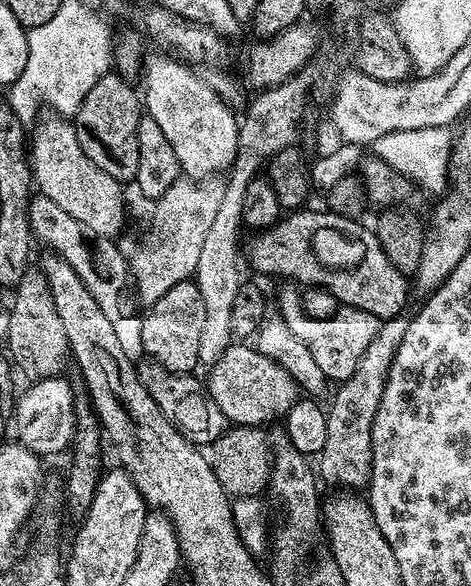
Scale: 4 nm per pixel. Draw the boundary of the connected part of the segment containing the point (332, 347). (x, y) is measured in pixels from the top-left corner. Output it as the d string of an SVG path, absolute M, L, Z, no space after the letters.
M283 285L277 295L277 307L279 309L280 320L286 325L295 337L305 343L309 353L313 356L313 361L320 366L328 380L340 383L353 375L361 357L365 355L365 350L369 349L369 343L375 339L380 331L382 320L375 314L365 313L356 307L342 306L331 318L311 319L300 303L300 290L293 285Z

